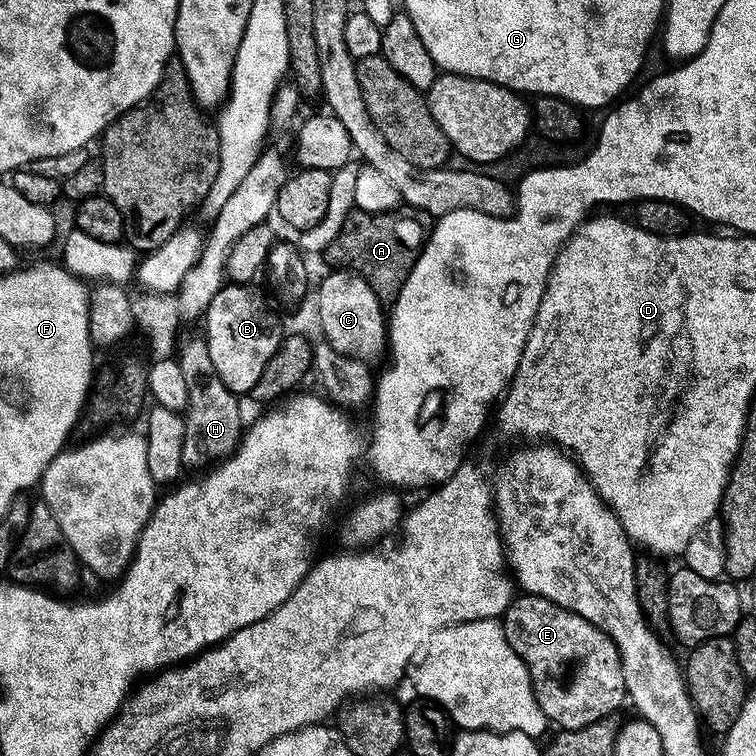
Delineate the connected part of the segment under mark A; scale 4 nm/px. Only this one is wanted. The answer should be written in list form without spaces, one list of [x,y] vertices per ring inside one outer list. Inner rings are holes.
[[[354,210],[326,253],[333,269],[347,270],[361,276],[382,302],[395,301],[399,296],[402,286],[406,286],[414,266],[424,253],[424,245],[430,235],[422,221],[400,215]]]

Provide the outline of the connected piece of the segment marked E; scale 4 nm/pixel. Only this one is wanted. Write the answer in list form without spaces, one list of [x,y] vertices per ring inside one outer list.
[[[521,595],[512,601],[508,613],[502,617],[510,646],[524,659],[530,670],[532,685],[536,691],[542,710],[557,729],[565,732],[582,730],[600,724],[607,716],[615,716],[628,700],[628,687],[624,663],[616,644],[600,628],[596,628],[586,618],[550,602],[546,598]]]

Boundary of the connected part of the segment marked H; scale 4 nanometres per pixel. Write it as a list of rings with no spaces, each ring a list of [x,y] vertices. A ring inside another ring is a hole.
[[[205,339],[179,349],[178,363],[190,390],[186,413],[186,438],[184,439],[184,462],[189,469],[219,465],[228,459],[237,448],[246,432],[246,423],[240,417],[241,401],[218,378],[214,361],[210,359],[210,346]]]

